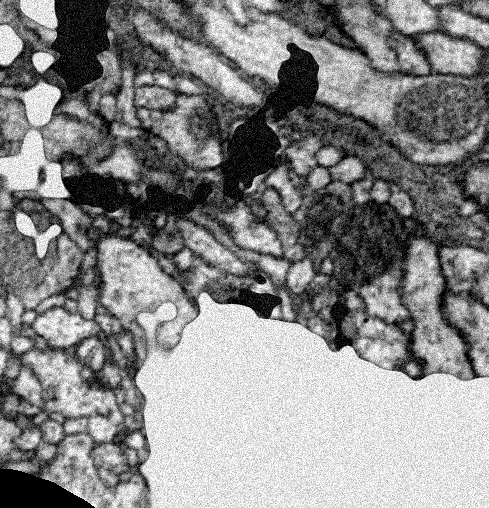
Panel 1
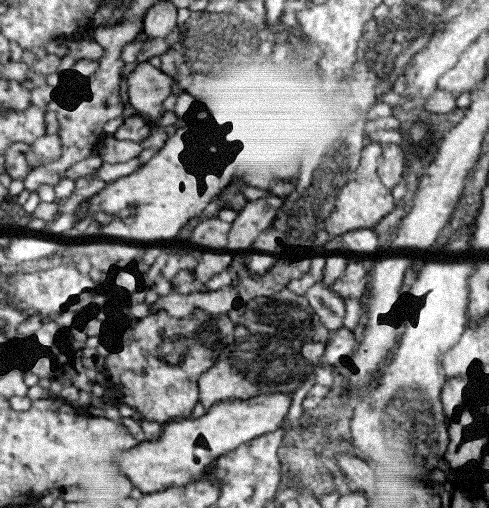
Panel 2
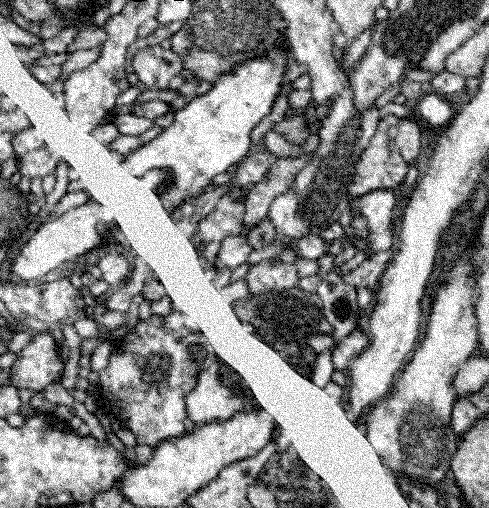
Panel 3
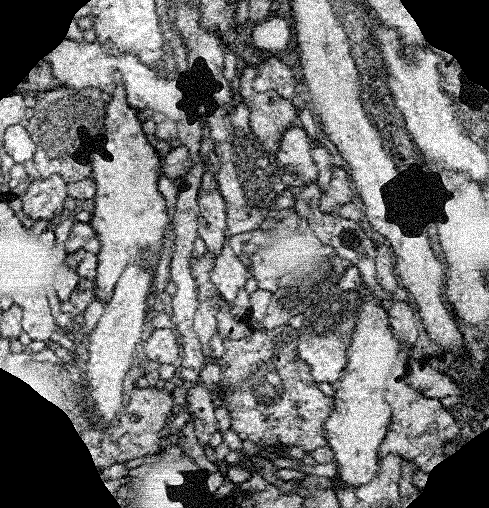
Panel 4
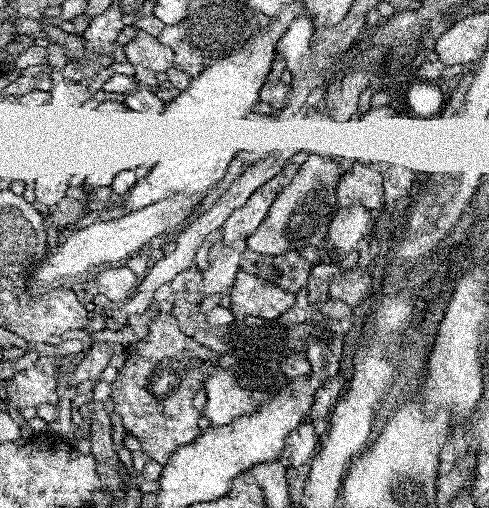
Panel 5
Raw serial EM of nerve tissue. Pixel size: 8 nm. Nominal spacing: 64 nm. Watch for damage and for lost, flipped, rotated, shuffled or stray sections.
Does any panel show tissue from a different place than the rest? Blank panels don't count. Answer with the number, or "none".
none

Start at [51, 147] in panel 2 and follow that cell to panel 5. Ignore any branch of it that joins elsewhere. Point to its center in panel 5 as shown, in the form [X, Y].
[32, 101]

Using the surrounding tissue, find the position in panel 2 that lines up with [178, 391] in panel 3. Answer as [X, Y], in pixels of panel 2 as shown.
[190, 373]

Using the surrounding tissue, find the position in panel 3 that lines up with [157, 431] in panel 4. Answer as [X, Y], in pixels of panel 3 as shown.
[52, 316]

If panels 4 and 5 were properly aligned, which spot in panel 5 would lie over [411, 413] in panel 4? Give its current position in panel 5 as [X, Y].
[243, 507]

